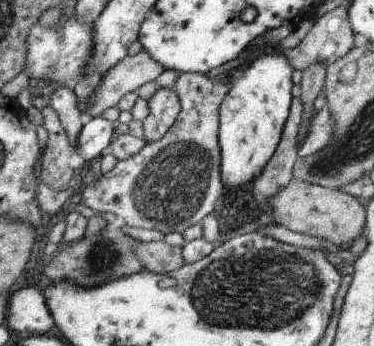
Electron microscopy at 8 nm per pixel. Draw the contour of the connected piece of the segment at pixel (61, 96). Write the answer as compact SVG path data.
M58 87L49 96L50 107L58 113L62 126L67 132L67 138L74 149L78 147L80 131L84 129L87 118L81 113L80 103L76 91L70 87Z

